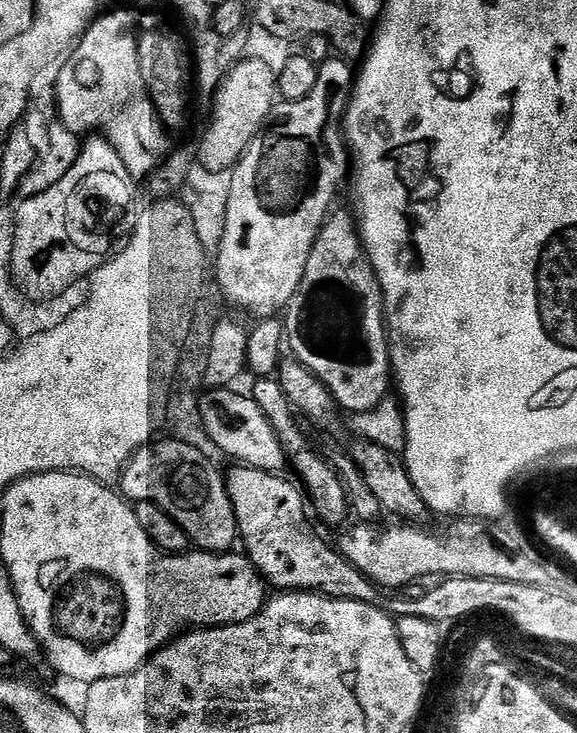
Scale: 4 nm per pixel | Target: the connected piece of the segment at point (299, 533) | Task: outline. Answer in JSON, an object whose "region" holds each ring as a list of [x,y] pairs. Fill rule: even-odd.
{"region":[[[247,466],[233,468],[236,469],[232,473],[227,473],[226,483],[228,497],[236,511],[242,548],[244,544],[243,551],[248,559],[271,587],[273,584],[276,590],[315,590],[339,600],[381,603],[381,589],[371,580],[364,584],[368,577],[345,560],[333,545],[331,548],[322,537],[316,536],[315,530],[308,525],[308,516],[304,513],[306,496],[295,483],[292,485],[275,472]]]}

